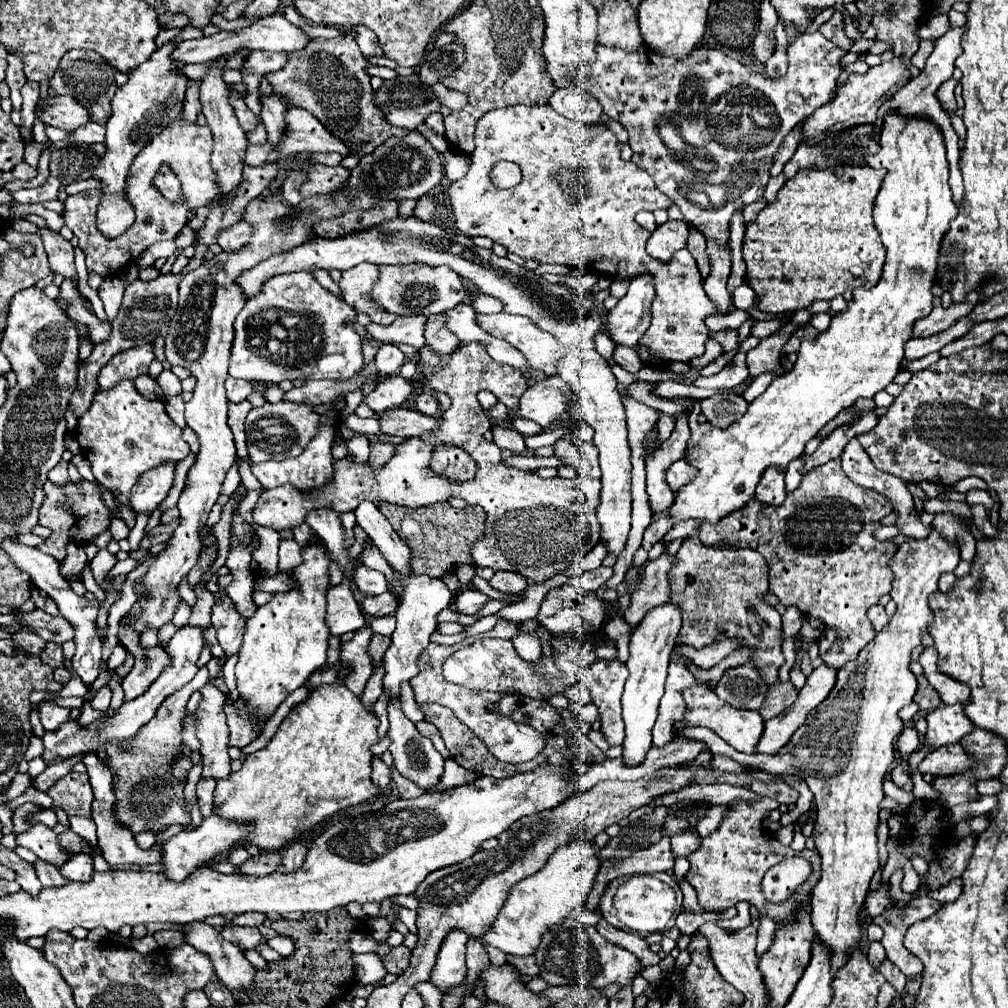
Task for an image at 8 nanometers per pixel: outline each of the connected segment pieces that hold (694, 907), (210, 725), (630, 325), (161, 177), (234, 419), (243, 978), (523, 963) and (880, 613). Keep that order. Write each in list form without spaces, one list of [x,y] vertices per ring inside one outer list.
[[[686,877],[678,881],[678,887],[680,887],[680,891],[684,893],[684,911],[690,911],[690,913],[702,913],[702,907],[698,905],[696,891],[690,887],[690,883],[688,883]]]
[[[204,685],[200,689],[202,701],[198,705],[198,739],[202,743],[200,755],[204,759],[204,779],[228,779],[230,757],[228,757],[228,725],[222,713],[226,695],[214,685]]]
[[[648,273],[636,275],[630,281],[628,293],[608,315],[610,339],[618,345],[634,347],[650,327],[652,301],[656,299],[654,277]]]
[[[162,167],[158,171],[156,187],[164,197],[170,197],[170,199],[176,199],[180,195],[180,181],[172,175],[172,171],[168,171],[168,167]]]
[[[248,401],[228,405],[228,425],[234,433],[234,443],[236,443],[236,451],[238,451],[236,465],[242,461],[250,461],[248,459],[248,447],[246,447],[246,435],[244,435],[244,419],[246,419],[250,409],[252,409],[252,405]]]
[[[200,921],[186,925],[186,931],[188,931],[186,941],[192,947],[210,955],[218,979],[232,993],[238,993],[238,991],[246,993],[254,987],[256,969],[236,945],[224,941],[214,927]]]
[[[508,955],[506,959],[508,959],[508,963],[510,963],[510,965],[514,965],[514,967],[516,967],[520,973],[524,973],[524,975],[528,975],[528,977],[538,977],[538,975],[540,975],[534,955],[530,955],[530,957],[524,957],[524,959],[516,959],[516,957]]]
[[[872,605],[870,609],[868,609],[868,617],[870,617],[870,621],[872,621],[872,627],[876,629],[876,631],[880,631],[886,623],[888,623],[888,615],[886,615],[886,611],[884,611],[884,607],[882,605]]]

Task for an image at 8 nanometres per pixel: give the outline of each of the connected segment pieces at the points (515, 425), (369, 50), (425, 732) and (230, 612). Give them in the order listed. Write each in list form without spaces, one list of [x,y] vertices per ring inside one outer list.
[[[524,417],[515,418],[512,422],[512,428],[522,436],[531,436],[542,431],[538,423],[534,423],[534,421],[530,421],[530,419],[524,419]]]
[[[356,27],[356,33],[358,33],[356,43],[358,43],[364,57],[384,57],[384,51],[382,51],[382,47],[380,47],[380,43],[378,43],[372,29]]]
[[[422,720],[415,725],[421,735],[429,738],[433,742],[435,749],[444,757],[444,759],[450,757],[450,753],[445,747],[438,729],[433,724]]]
[[[232,575],[218,577],[222,595],[220,599],[216,599],[216,605],[212,607],[212,625],[216,627],[218,643],[224,649],[226,657],[238,653],[242,645],[242,635],[244,635],[244,619],[238,615],[238,611],[232,607],[230,599],[224,593],[224,587],[230,583],[232,583]]]

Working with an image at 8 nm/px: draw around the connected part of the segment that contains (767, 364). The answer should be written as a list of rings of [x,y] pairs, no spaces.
[[[788,325],[788,327],[780,329],[778,333],[762,339],[758,343],[758,347],[754,347],[746,353],[746,363],[748,363],[752,377],[766,373],[766,371],[784,373],[782,365],[780,365],[780,351],[782,351],[784,343],[788,341],[788,337],[792,335],[794,329],[796,329],[796,325]]]

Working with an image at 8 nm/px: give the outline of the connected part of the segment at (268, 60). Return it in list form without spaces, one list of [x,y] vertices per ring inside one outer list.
[[[250,51],[244,63],[244,83],[248,87],[248,97],[258,97],[258,81],[264,73],[280,71],[288,61],[288,53],[272,51]]]

